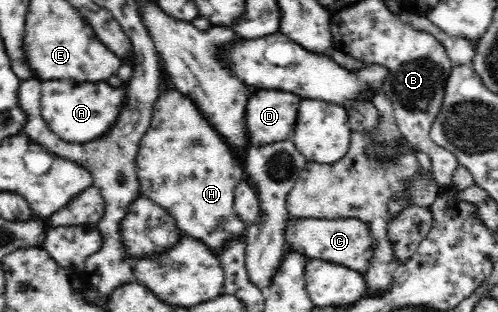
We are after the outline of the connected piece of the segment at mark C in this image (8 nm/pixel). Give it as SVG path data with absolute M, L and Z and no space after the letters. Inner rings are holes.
M291 218L286 223L285 236L289 251L301 253L308 259L317 259L339 263L345 267L357 270L359 273L367 271L372 257L374 242L367 223L359 219L314 219Z

